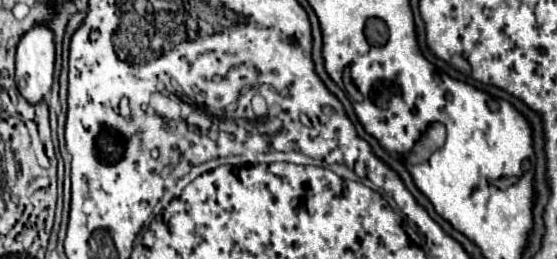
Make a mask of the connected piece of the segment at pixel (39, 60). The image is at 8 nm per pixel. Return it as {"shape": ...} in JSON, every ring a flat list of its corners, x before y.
{"shape":[[46,24,28,30,16,52,16,84,20,94,30,102,40,102,54,78,54,32]]}

